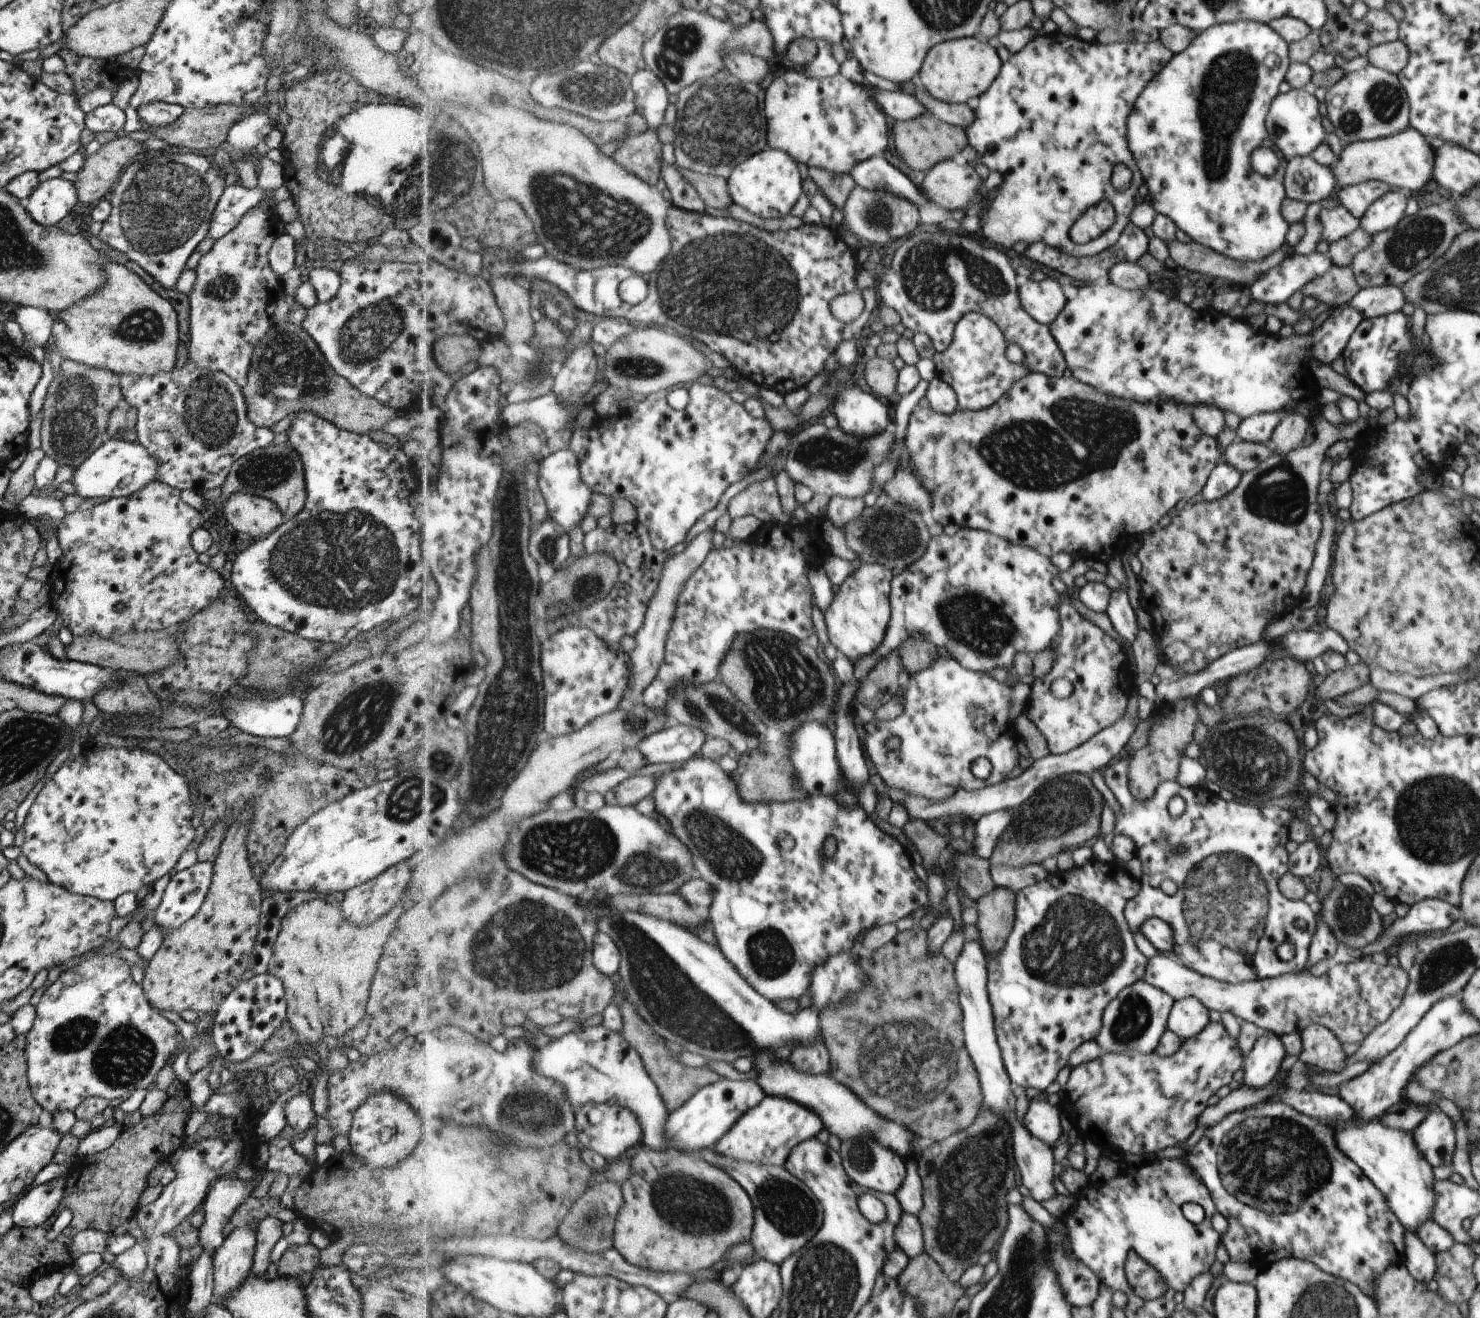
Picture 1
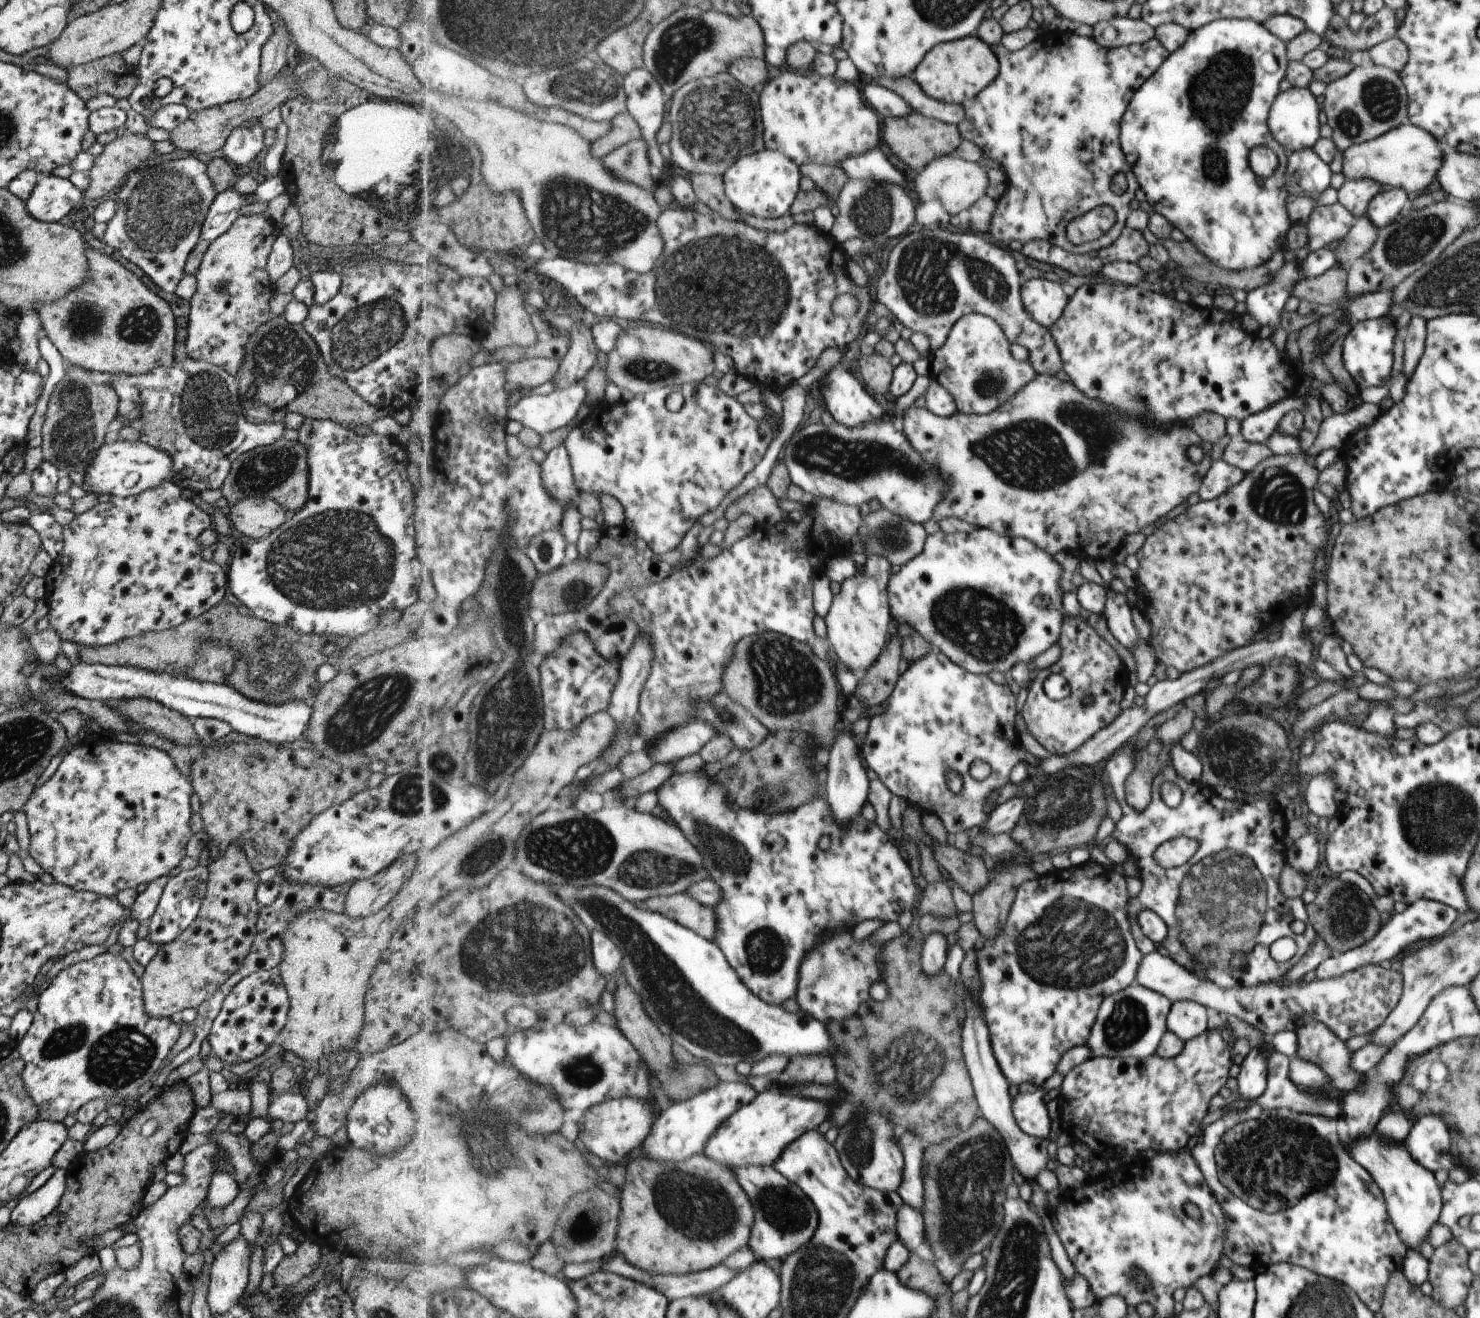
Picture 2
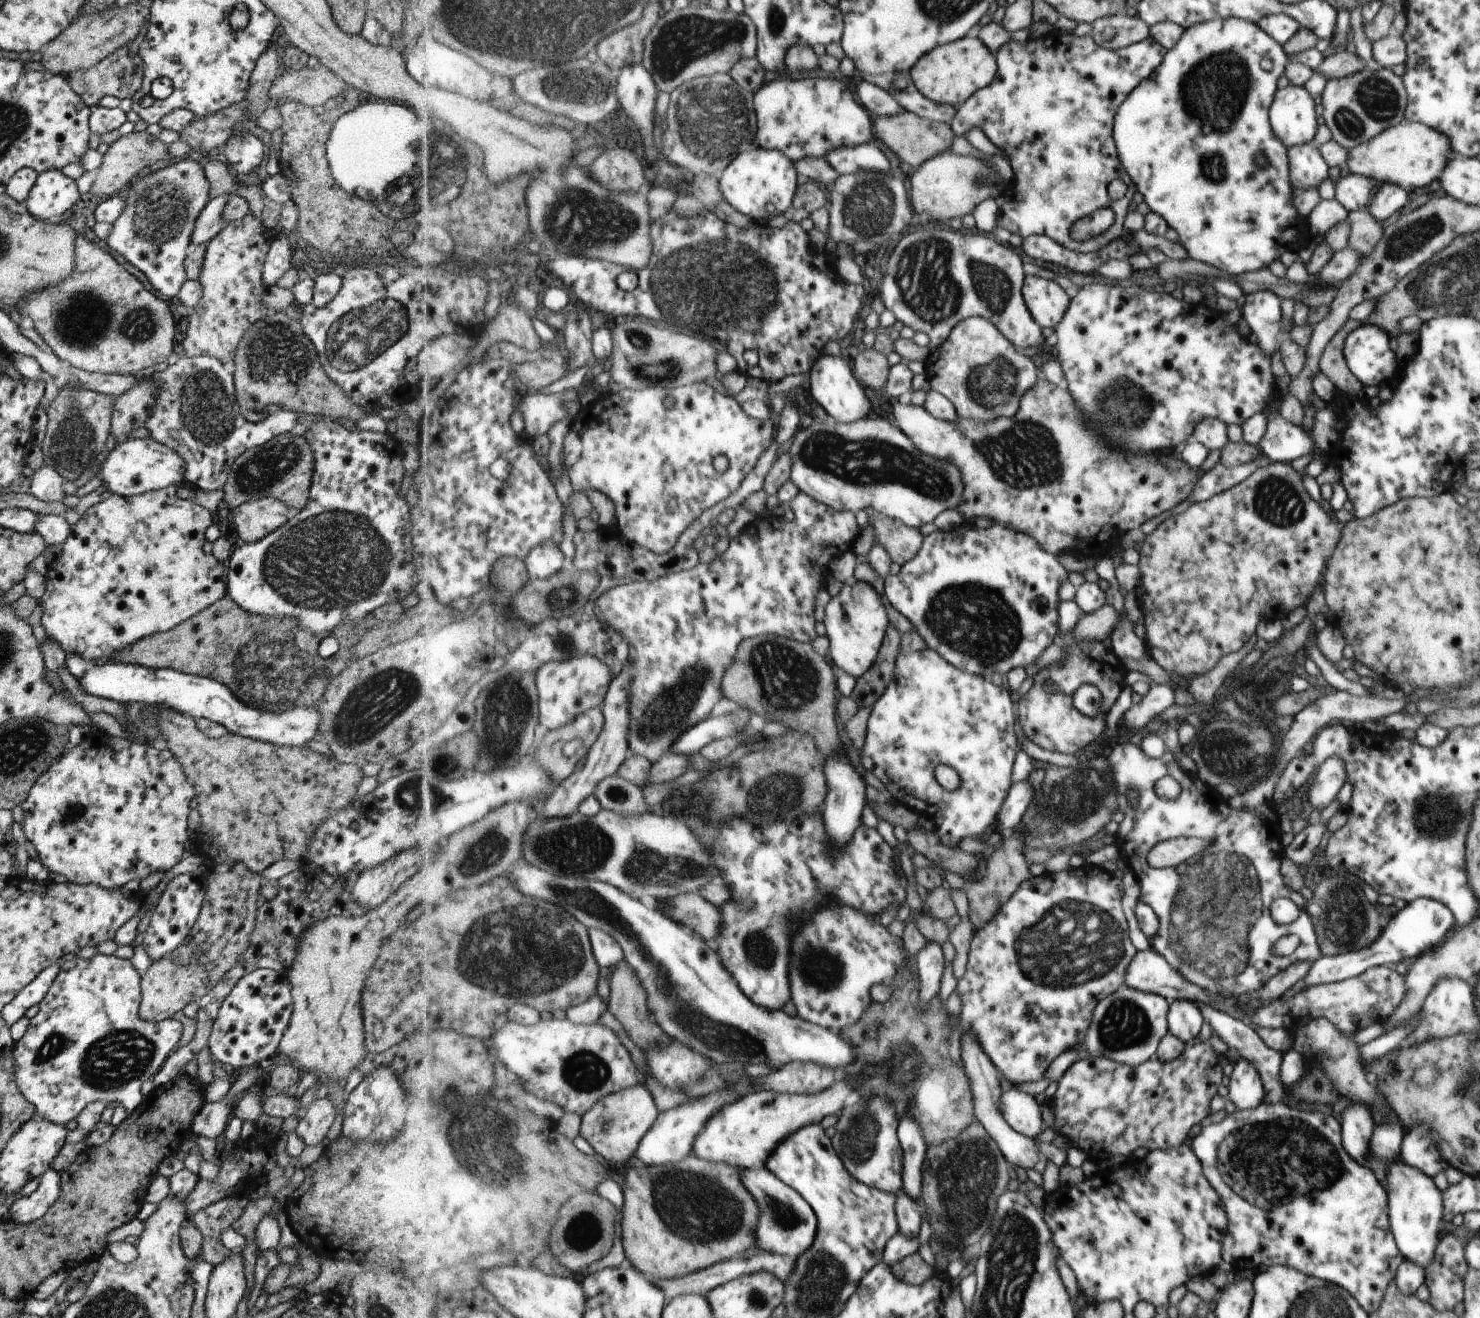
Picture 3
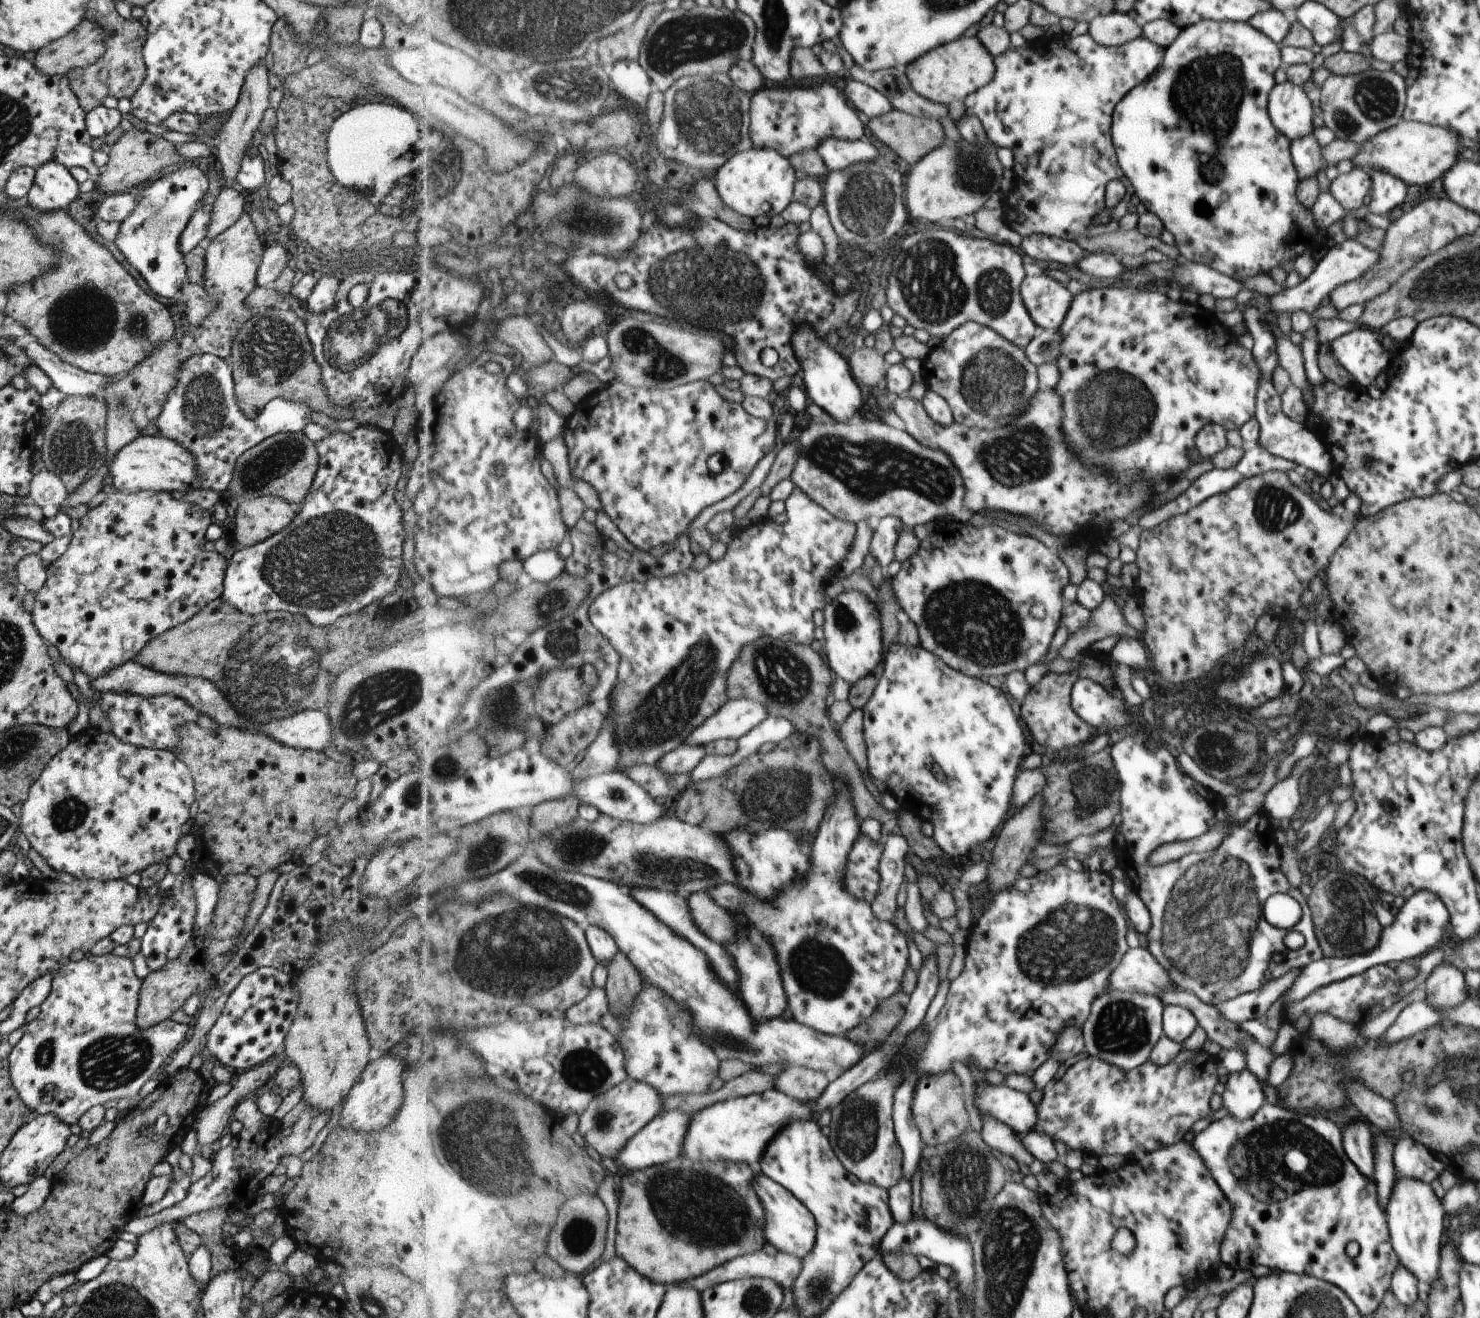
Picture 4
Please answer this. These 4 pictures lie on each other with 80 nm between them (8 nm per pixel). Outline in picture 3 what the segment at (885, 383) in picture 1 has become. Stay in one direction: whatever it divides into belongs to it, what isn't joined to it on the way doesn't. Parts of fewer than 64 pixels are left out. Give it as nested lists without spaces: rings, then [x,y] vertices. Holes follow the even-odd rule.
[[[868,348],[865,352],[855,352],[854,367],[857,377],[865,386],[884,394],[893,369],[888,356],[879,350]]]

